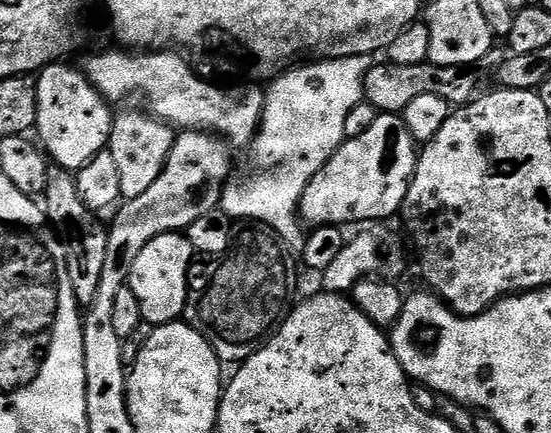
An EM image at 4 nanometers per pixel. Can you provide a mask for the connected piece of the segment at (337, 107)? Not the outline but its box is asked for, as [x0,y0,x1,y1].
[221,54,373,252]

